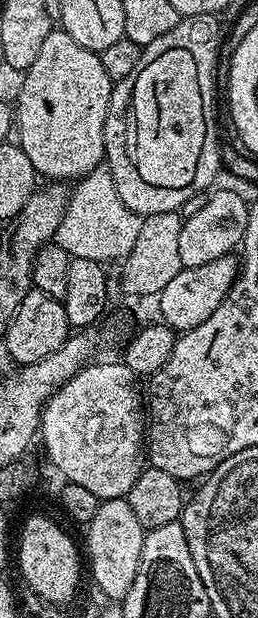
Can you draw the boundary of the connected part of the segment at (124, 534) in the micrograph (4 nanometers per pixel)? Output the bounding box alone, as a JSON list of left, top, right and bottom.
[86,498,146,601]

